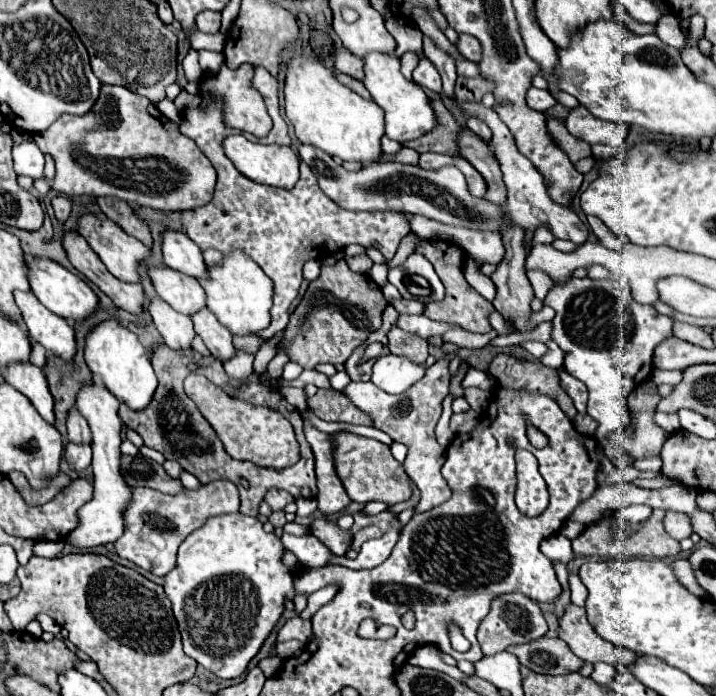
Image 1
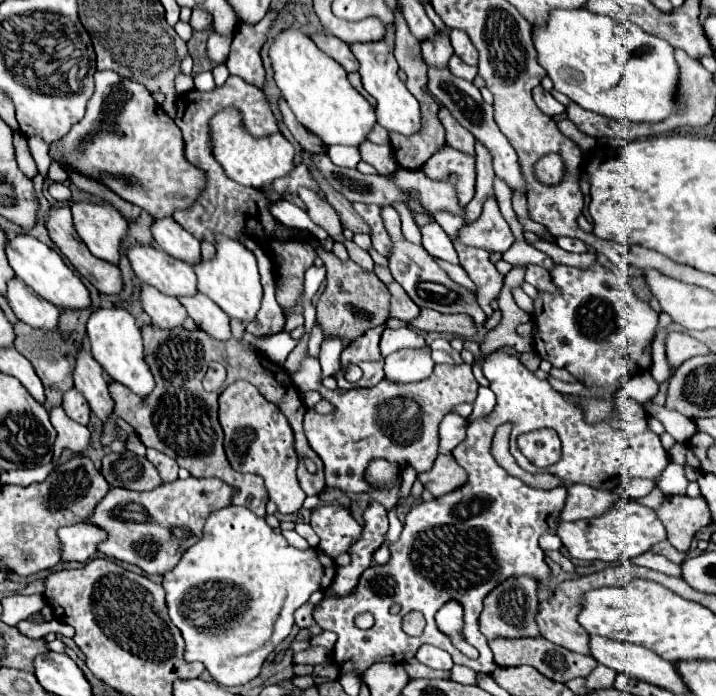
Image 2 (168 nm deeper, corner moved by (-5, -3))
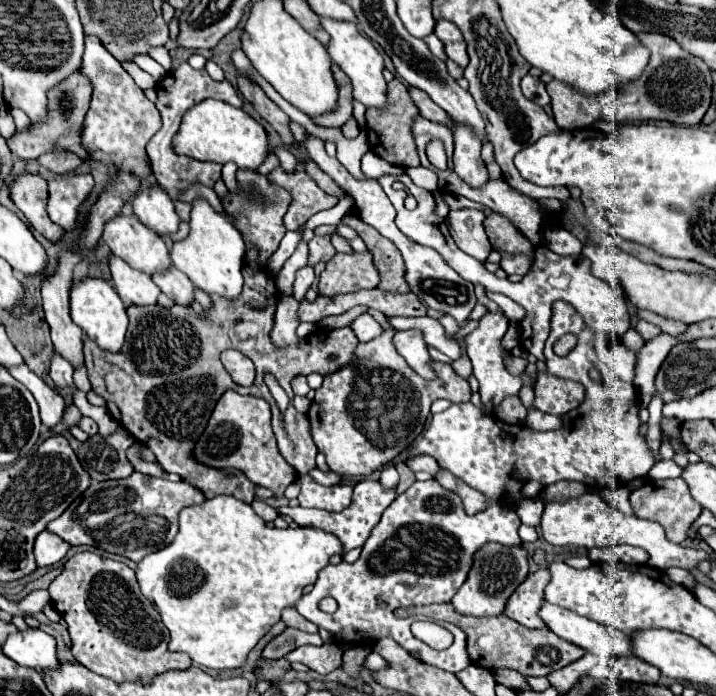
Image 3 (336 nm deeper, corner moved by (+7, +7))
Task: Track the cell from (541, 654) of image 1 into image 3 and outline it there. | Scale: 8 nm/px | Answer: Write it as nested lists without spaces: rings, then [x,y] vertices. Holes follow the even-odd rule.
[[[432,604],[432,606],[422,606],[422,608],[426,610],[422,614],[432,620],[448,620],[448,622],[460,626],[468,636],[468,654],[470,654],[472,664],[482,666],[486,670],[514,668],[524,676],[548,676],[550,672],[560,670],[586,654],[586,650],[558,638],[548,628],[528,630],[526,626],[518,624],[516,620],[512,620],[508,616],[494,616],[494,618],[462,616],[454,610],[452,604]]]

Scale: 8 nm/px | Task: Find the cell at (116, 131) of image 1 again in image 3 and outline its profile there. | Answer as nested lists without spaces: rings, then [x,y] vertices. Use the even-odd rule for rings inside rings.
[[[86,36],[86,54],[82,56],[80,72],[84,72],[84,76],[88,76],[88,80],[92,82],[90,108],[80,130],[82,148],[86,148],[92,160],[146,180],[152,174],[146,144],[160,130],[162,124],[156,104],[144,96],[144,92],[134,84],[132,76],[114,56],[110,56],[110,52],[94,36]]]

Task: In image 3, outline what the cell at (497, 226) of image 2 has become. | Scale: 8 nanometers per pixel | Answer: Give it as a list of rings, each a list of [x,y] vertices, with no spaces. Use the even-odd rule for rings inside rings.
[[[456,124],[454,130],[454,172],[472,188],[482,188],[488,182],[486,166],[480,158],[480,140],[466,126]]]

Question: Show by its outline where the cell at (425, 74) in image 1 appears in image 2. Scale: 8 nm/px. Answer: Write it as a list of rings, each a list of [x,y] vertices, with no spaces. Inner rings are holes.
[[[438,30],[438,34],[434,38],[422,40],[420,48],[422,48],[424,62],[432,64],[432,66],[448,66],[448,58],[454,54],[454,50],[450,46],[450,38],[444,30]]]

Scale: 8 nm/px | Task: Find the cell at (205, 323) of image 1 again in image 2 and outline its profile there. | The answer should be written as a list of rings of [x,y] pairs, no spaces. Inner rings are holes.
[[[198,292],[194,296],[182,296],[178,300],[182,302],[188,316],[196,322],[196,326],[200,330],[204,330],[206,334],[210,334],[212,338],[222,340],[222,342],[226,342],[232,336],[230,324],[228,324],[230,318],[208,296]]]

